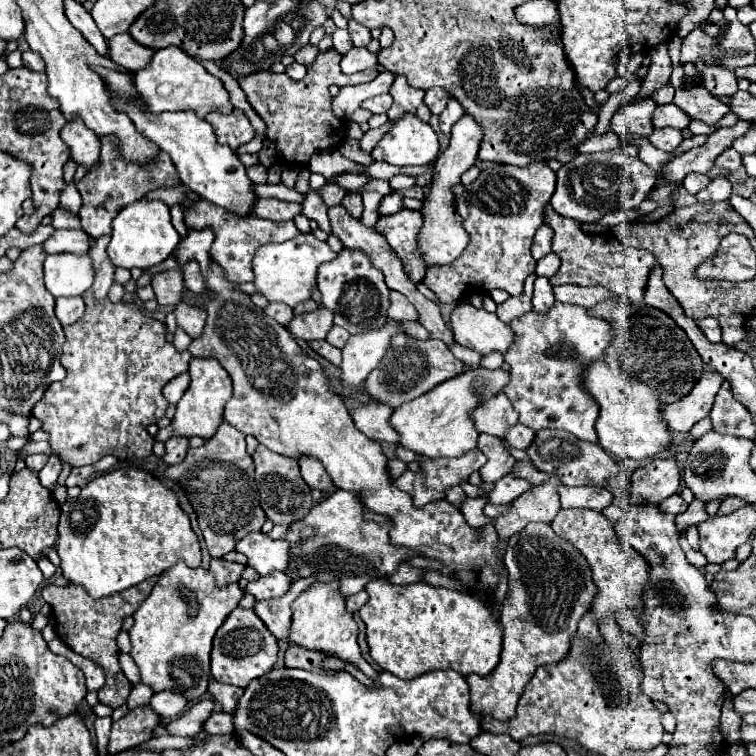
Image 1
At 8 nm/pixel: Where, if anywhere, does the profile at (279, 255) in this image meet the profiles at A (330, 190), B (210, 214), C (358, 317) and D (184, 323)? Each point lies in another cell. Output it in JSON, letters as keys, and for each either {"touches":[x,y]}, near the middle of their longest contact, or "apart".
{"A":"apart","B":{"touches":[263,244]},"C":{"touches":[320,264]},"D":"apart"}

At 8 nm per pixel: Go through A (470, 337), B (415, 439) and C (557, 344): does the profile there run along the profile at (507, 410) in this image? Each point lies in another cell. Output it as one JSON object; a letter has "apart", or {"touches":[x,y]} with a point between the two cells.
{"A":"apart","B":{"touches":[477,406]},"C":{"touches":[512,405]}}

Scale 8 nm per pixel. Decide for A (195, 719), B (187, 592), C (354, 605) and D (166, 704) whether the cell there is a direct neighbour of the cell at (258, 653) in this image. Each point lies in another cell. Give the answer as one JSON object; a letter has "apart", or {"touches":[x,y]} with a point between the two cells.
{"A":"apart","B":{"touches":[214,637]},"C":"apart","D":"apart"}

